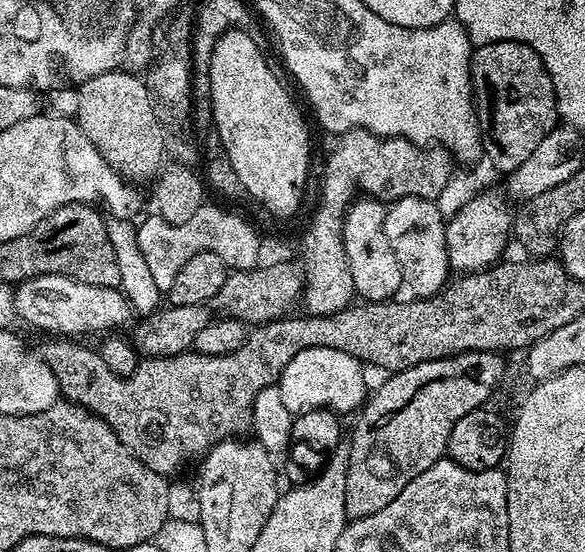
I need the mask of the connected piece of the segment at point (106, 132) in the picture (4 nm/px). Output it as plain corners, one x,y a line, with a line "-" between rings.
122,71
96,74
88,78
88,82
78,85
76,119
101,156
121,176
134,182
137,181
137,176
153,177
163,167
165,148
160,122
157,121
153,99
146,88
145,79
141,75
132,76

